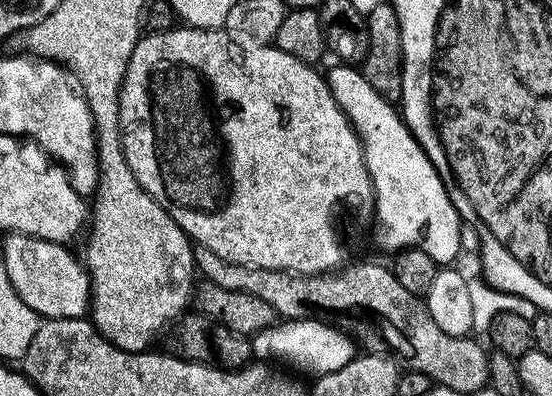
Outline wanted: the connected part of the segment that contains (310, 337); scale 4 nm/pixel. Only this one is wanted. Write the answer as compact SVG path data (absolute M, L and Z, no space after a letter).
M326 320L313 322L279 321L278 325L268 328L264 332L255 334L253 339L254 357L262 364L284 364L287 362L291 371L299 375L314 374L321 376L340 372L340 368L354 361L356 351L355 339L345 329L339 328Z

